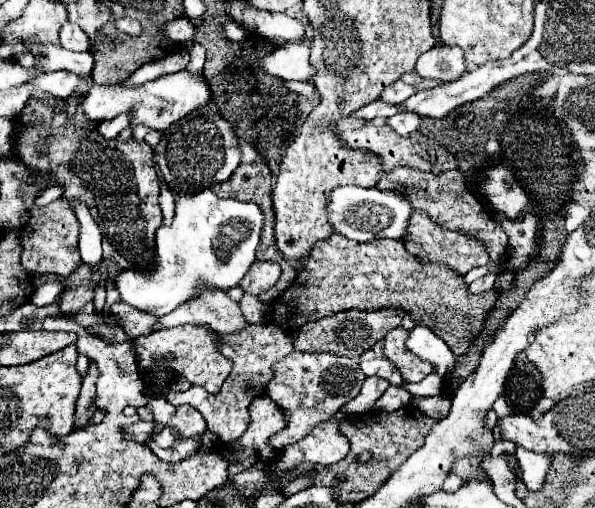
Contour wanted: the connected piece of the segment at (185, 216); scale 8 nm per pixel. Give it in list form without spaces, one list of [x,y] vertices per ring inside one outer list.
[[[203,189],[195,195],[179,195],[175,201],[175,217],[167,227],[159,227],[155,235],[155,269],[147,273],[129,271],[119,273],[115,285],[121,299],[139,311],[149,311],[153,315],[171,313],[183,303],[207,293],[207,291],[229,291],[239,285],[249,267],[256,261],[255,250],[263,227],[263,213],[255,203],[243,203],[235,199],[221,199],[211,189]]]

